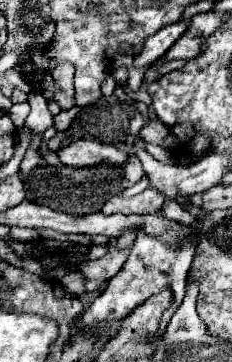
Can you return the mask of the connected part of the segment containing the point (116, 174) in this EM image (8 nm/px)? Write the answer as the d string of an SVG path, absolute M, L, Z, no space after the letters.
M30 146L22 164L20 172L24 174L24 186L26 186L26 200L36 202L36 204L46 204L48 208L54 208L58 212L74 214L74 216L84 216L98 212L102 204L118 194L120 188L120 176L122 168L118 166L94 166L94 168L70 168L64 166L62 170L54 170L50 164L46 164L36 150Z

